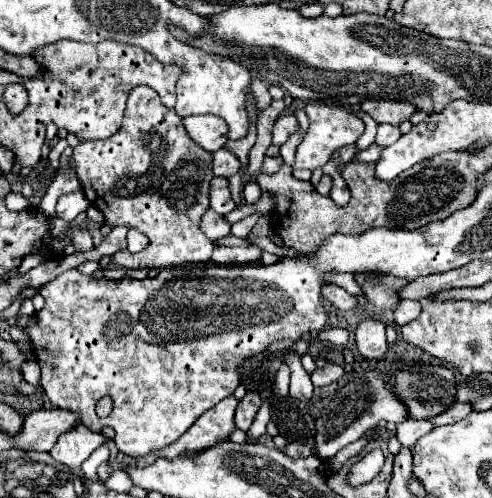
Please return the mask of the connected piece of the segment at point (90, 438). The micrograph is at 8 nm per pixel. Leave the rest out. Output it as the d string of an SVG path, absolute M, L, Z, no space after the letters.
M77 424L71 432L59 436L57 444L51 450L51 456L67 468L77 470L89 458L89 454L105 442L109 442L109 438L101 432L91 432L87 426Z

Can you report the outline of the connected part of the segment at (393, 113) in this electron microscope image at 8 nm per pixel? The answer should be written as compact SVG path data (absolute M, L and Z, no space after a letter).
M363 100L361 110L367 112L377 124L399 126L415 112L415 106L399 100Z

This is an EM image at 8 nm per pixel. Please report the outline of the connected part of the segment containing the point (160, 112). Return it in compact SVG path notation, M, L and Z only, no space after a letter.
M133 88L117 134L107 140L77 144L71 168L81 182L85 198L103 212L107 226L137 228L149 238L149 244L137 254L129 250L113 254L115 266L125 270L165 270L209 262L215 244L203 236L199 222L209 208L211 154L187 136L181 118L175 110L163 106L153 88Z

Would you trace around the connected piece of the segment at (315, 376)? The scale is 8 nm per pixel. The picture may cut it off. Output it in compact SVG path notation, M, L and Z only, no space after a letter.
M331 364L331 366L323 366L323 368L317 368L313 374L311 374L311 380L313 380L313 386L321 388L321 386L327 386L335 380L339 380L341 376L345 374L345 370L337 364Z

